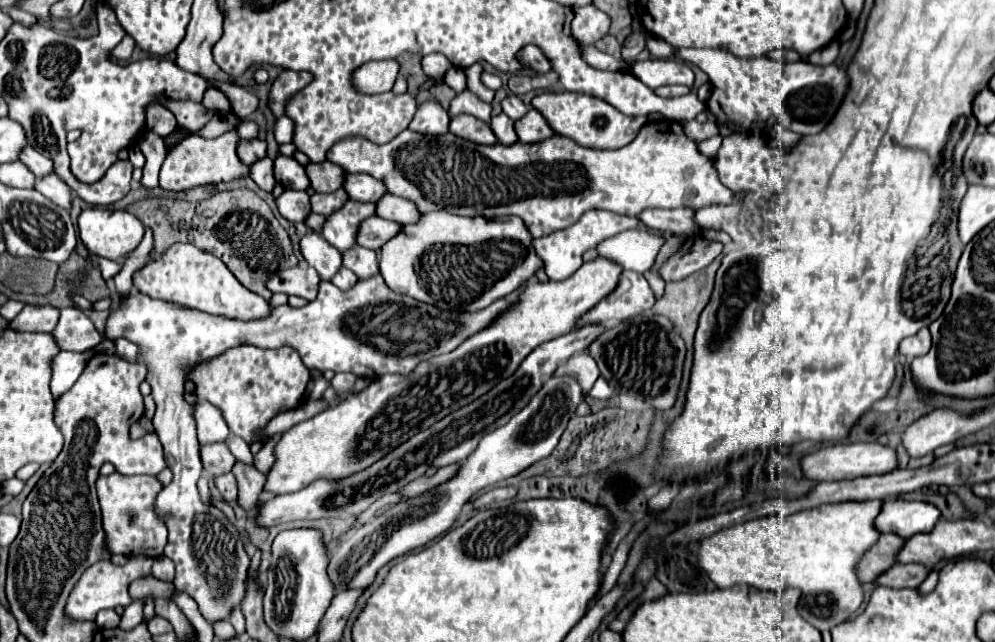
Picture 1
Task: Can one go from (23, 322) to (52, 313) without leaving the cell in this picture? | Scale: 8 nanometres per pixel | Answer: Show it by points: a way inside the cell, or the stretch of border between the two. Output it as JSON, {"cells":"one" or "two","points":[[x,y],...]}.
{"cells":"one","points":[[36,318]]}

